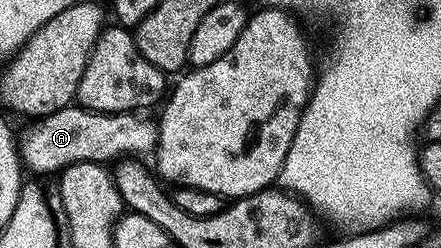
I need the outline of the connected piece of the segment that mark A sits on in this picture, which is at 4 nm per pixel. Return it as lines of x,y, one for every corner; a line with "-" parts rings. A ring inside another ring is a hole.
78,104
67,105
61,111
38,118
35,125
18,142
22,164
35,173
58,174
78,161
115,163
120,159
135,159
139,153
154,154
159,143
159,131
154,120
138,112
95,113

